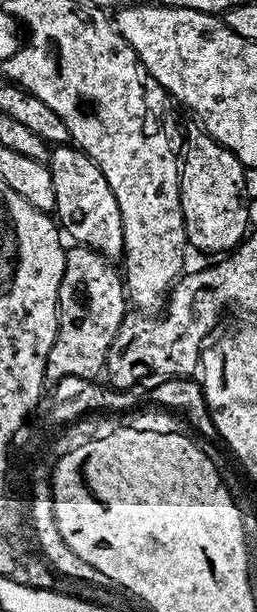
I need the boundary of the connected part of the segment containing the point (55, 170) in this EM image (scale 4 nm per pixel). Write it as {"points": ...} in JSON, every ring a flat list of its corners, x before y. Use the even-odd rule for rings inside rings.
{"points":[[58,145,50,152,48,166,52,173,52,189,56,189,54,211,61,230,67,236,70,234,75,244,90,247,106,260,121,260,124,248,120,209,116,205,116,197,110,192,104,173,100,173,94,160,77,146]]}

